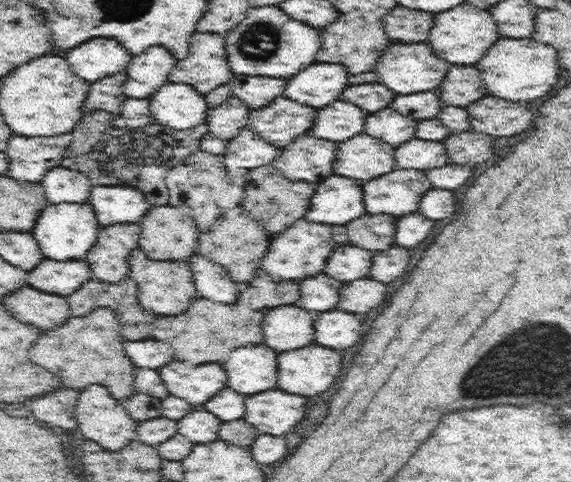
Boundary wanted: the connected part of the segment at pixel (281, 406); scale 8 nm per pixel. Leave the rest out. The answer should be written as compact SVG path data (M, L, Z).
M272 389L246 399L244 419L262 433L284 437L306 417L306 411L308 411L306 397Z

